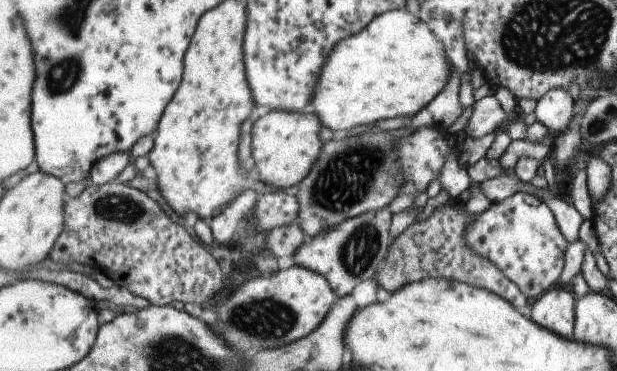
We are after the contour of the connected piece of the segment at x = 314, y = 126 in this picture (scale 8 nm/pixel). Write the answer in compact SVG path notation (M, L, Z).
M269 110L252 129L251 161L260 171L261 183L294 191L313 171L326 142L321 139L321 118L310 111Z

